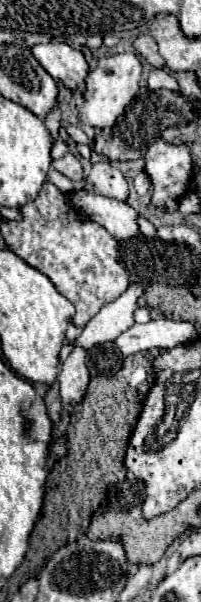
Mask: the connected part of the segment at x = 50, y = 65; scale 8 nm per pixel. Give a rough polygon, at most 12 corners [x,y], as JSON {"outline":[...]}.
{"outline":[[37,44],[37,62],[67,90],[85,94],[89,64],[69,44]]}

